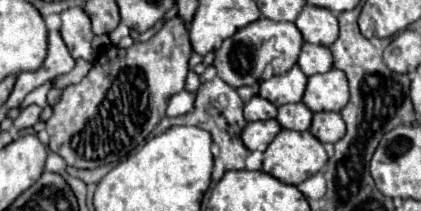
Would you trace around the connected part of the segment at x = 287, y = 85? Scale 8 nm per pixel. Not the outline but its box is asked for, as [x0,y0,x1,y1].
[260,66,306,106]

